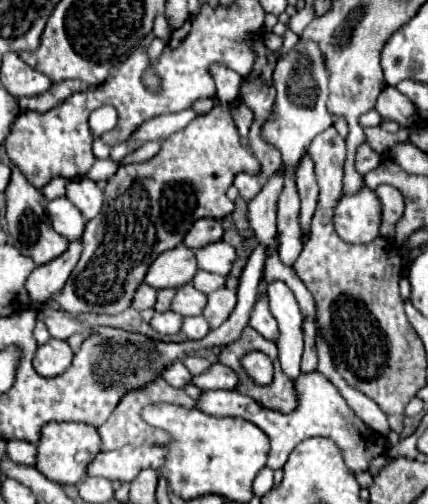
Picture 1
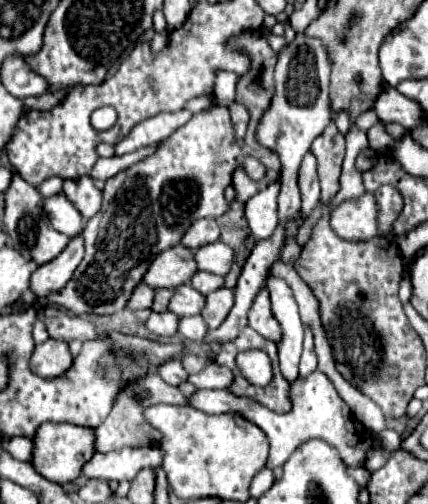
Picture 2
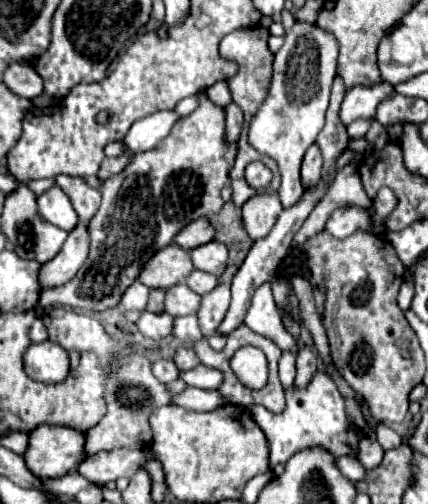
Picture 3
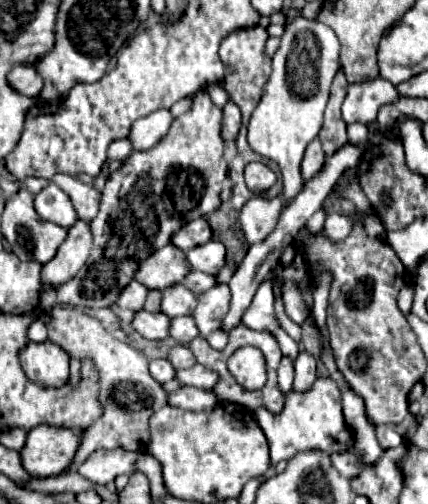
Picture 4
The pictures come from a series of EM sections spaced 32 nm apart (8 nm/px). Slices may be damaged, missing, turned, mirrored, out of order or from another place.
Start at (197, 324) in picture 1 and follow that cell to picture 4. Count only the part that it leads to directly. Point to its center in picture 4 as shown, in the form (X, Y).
(184, 329)

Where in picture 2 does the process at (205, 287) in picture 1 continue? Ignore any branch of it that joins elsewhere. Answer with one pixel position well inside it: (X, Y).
(205, 283)

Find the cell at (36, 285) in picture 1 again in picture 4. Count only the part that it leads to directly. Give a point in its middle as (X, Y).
(74, 254)

